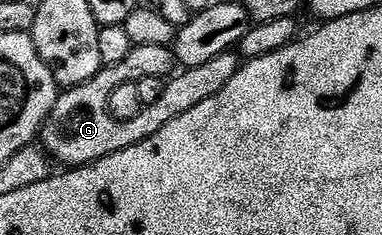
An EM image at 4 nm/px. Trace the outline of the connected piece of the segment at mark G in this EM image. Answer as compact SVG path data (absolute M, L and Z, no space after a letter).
M233 51L194 69L185 69L178 77L168 78L161 98L146 105L139 115L135 115L135 119L116 121L109 113L109 100L111 91L121 85L123 69L120 65L106 65L87 83L58 92L55 107L45 121L45 126L41 128L40 144L45 153L56 164L58 161L61 167L92 165L94 161L107 155L115 155L115 151L123 151L127 147L143 143L143 139L151 139L159 131L163 131L163 127L167 127L171 119L179 119L179 115L191 111L191 107L199 107L203 99L211 99L211 95L223 91L238 70L239 57Z

